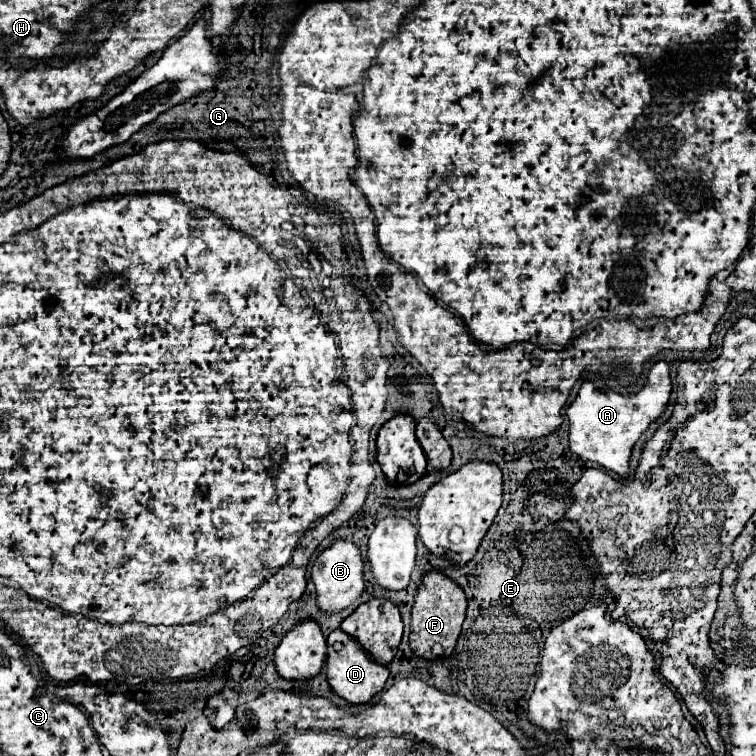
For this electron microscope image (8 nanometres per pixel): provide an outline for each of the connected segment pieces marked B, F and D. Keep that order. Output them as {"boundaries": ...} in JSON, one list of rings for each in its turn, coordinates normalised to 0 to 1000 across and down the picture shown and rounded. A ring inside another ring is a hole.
{"boundaries":[[[[446,713],[440,721],[427,726],[411,753],[411,766],[419,779],[419,800],[425,808],[440,811],[462,803],[480,784],[480,734],[464,713]]],[[[570,753],[567,758],[562,758],[557,766],[557,774],[552,776],[549,800],[544,808],[541,851],[544,851],[544,858],[549,861],[549,866],[562,869],[562,872],[581,872],[581,869],[597,866],[602,858],[604,843],[610,837],[615,806],[618,806],[615,782],[602,769],[597,769],[581,753]]],[[[443,832],[433,843],[433,898],[438,911],[462,930],[485,930],[496,917],[501,917],[515,896],[512,880],[499,877],[491,866],[456,835]]]]}

